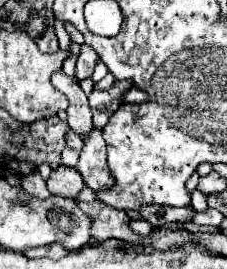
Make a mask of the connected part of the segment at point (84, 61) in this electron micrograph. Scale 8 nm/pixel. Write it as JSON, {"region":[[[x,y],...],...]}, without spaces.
{"region":[[[81,45],[81,55],[77,59],[77,77],[79,79],[85,79],[85,77],[91,77],[95,65],[97,65],[99,57],[97,57],[97,51],[91,47],[91,45]]]}

